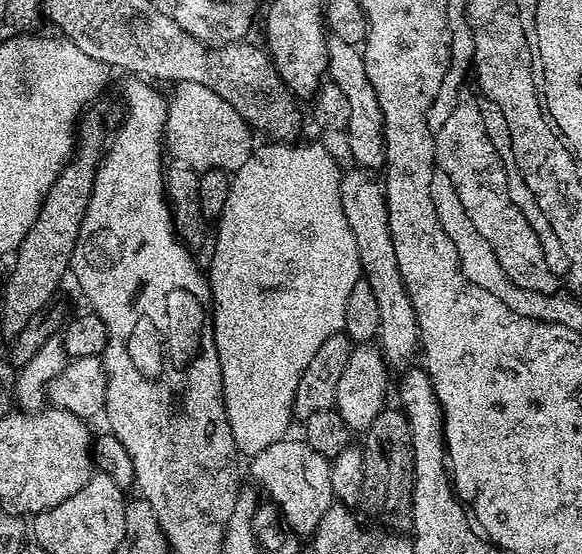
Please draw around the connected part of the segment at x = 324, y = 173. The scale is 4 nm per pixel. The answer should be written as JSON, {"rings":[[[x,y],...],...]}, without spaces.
{"rings":[[[275,140],[271,146],[256,145],[245,164],[231,174],[229,200],[225,200],[225,208],[219,213],[217,225],[214,227],[217,250],[209,271],[211,283],[211,305],[209,321],[215,329],[217,344],[217,360],[221,364],[221,384],[223,385],[223,404],[225,416],[229,420],[229,428],[233,432],[236,451],[240,455],[254,456],[265,452],[269,444],[277,444],[282,438],[288,437],[287,430],[293,423],[291,405],[297,392],[297,384],[301,384],[301,376],[305,368],[309,368],[309,360],[329,340],[329,336],[340,333],[345,324],[345,304],[349,301],[349,292],[353,292],[353,284],[361,281],[359,257],[357,256],[357,240],[353,240],[353,231],[349,229],[349,220],[345,220],[345,208],[341,208],[341,192],[339,180],[341,169],[335,163],[335,158],[319,142],[296,141],[294,144],[284,144]]]}

